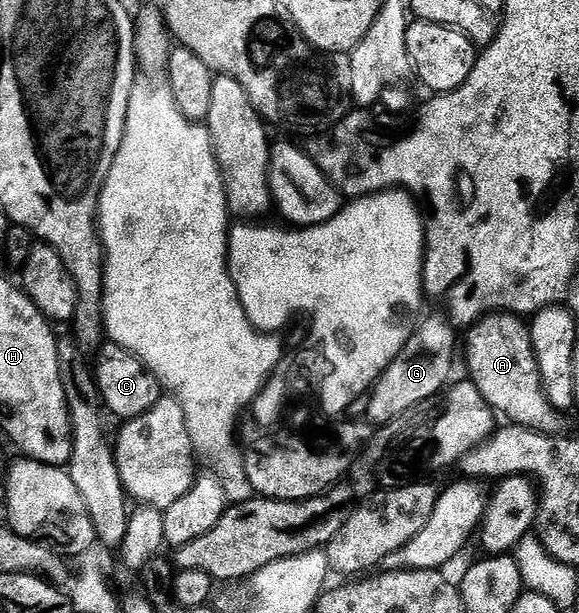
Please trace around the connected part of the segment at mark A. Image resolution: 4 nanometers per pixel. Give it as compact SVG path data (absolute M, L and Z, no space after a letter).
M495 312L478 319L464 338L469 381L482 390L495 415L502 414L515 426L543 432L557 431L559 411L542 391L539 362L534 358L529 325L517 314Z

